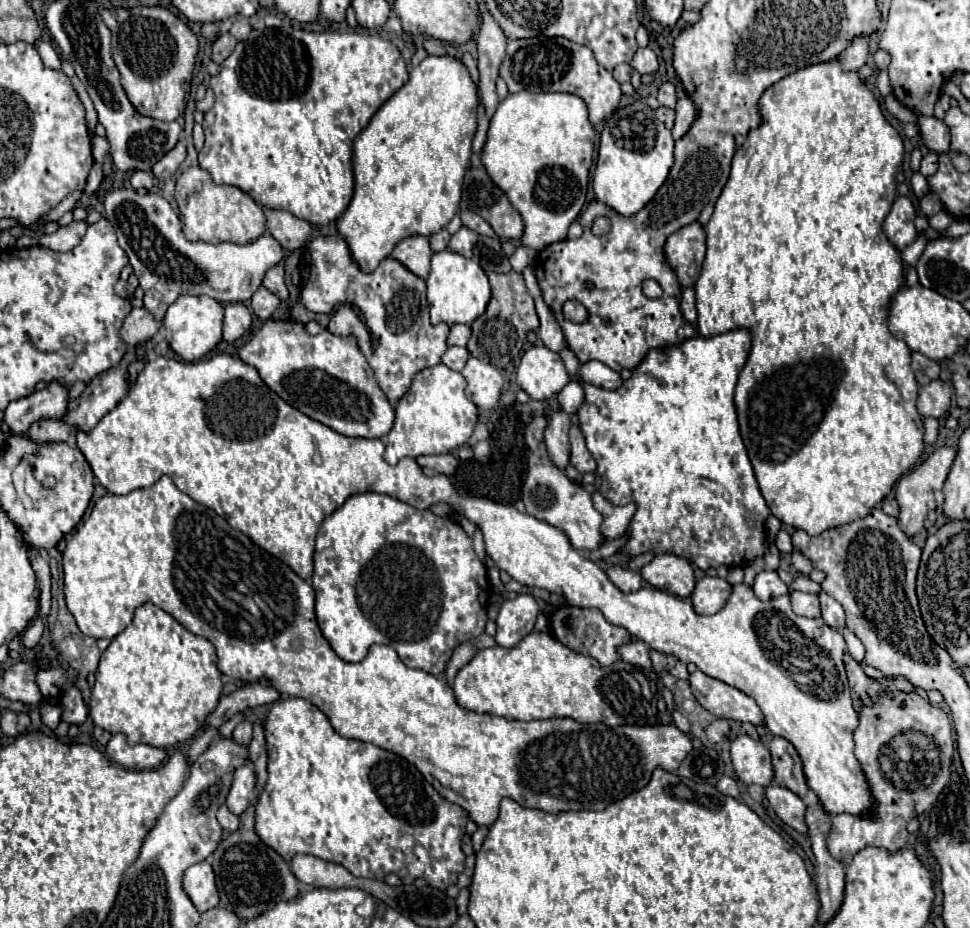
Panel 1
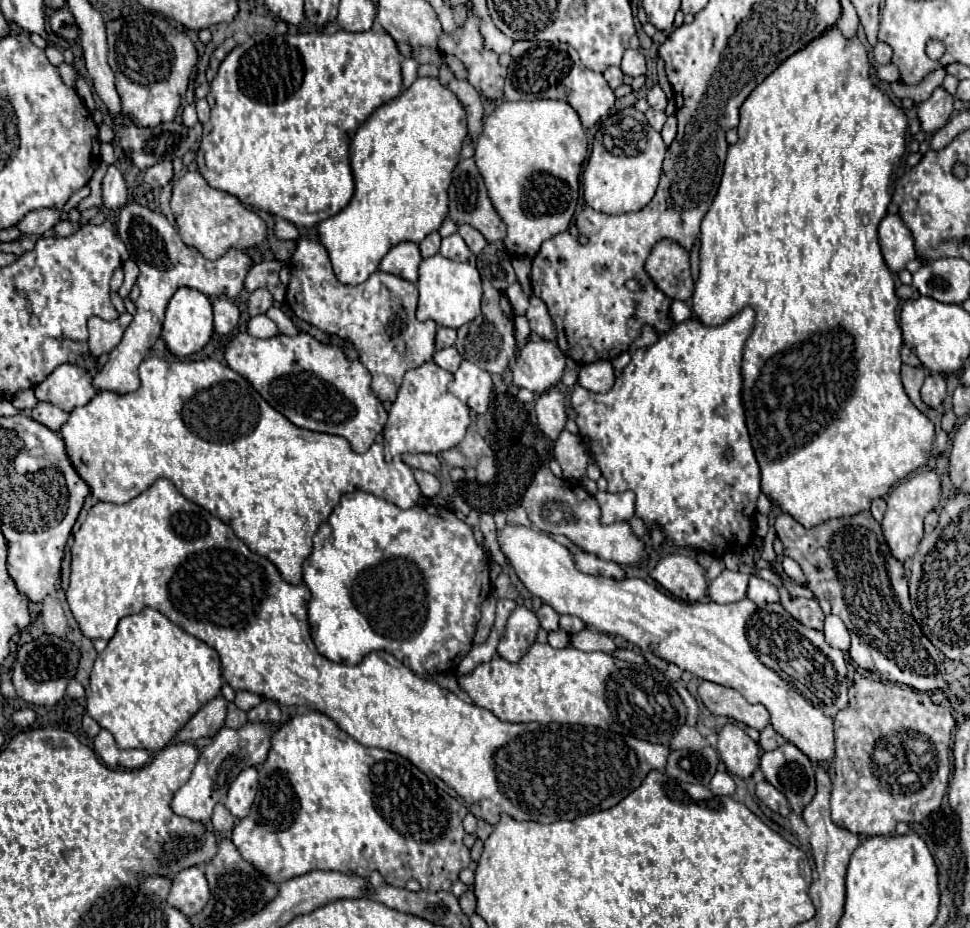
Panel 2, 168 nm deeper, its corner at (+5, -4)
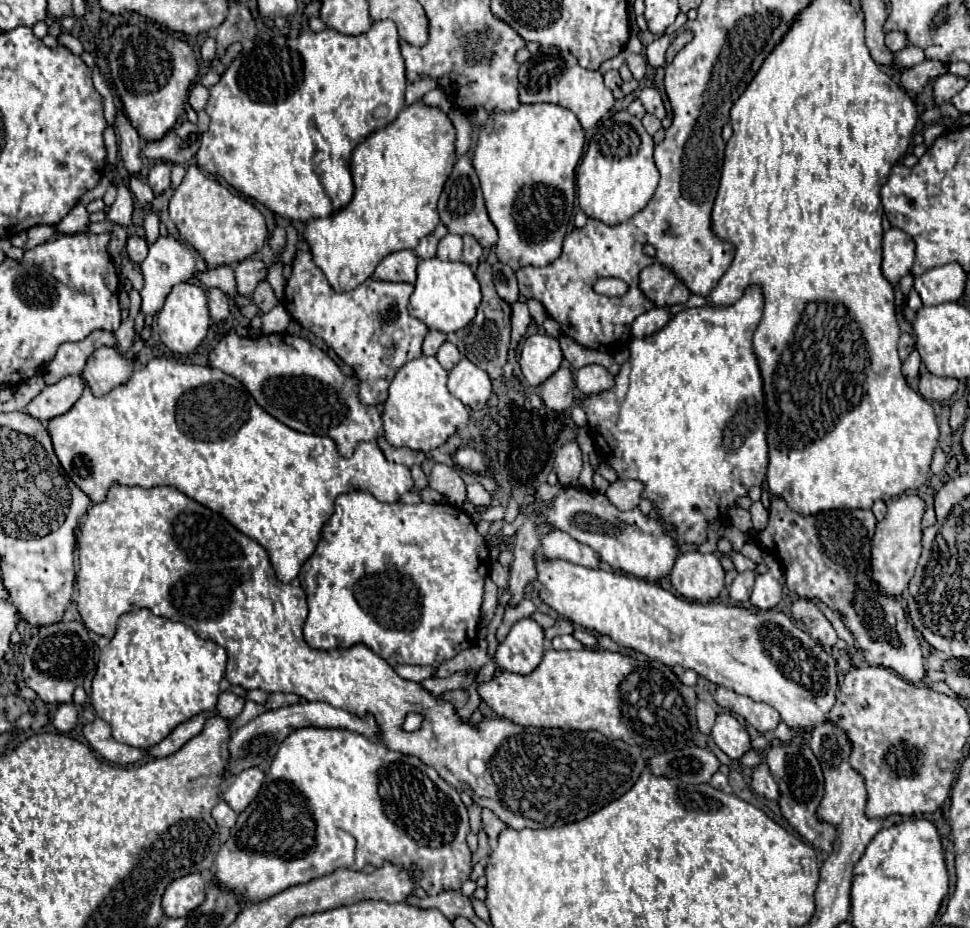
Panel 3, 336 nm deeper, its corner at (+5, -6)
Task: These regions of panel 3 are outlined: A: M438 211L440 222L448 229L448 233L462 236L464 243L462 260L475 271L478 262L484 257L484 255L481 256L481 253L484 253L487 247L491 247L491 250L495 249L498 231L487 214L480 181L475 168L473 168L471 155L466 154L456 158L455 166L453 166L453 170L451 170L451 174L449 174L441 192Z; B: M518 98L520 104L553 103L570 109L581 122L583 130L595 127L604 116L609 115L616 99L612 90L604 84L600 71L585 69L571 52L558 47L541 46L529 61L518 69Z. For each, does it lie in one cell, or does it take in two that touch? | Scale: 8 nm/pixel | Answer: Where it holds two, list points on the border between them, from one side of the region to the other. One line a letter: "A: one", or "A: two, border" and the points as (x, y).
A: two, border (462, 236), (466, 233), (470, 234), (484, 249)
B: one

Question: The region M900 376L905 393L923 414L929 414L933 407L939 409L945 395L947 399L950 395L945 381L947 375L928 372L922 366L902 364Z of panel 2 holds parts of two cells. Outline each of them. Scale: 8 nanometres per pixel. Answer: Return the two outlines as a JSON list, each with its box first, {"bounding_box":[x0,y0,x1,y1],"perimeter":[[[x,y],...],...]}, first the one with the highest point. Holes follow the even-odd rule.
[{"bounding_box":[900,364,930,414],"perimeter":[[[902,364],[900,370],[900,376],[903,384],[903,388],[905,389],[905,393],[915,407],[922,411],[923,414],[929,414],[930,409],[927,405],[925,405],[924,401],[921,400],[920,390],[921,386],[923,386],[926,370],[922,366],[912,366],[908,364]]]},{"bounding_box":[920,372,950,410],"perimeter":[[[926,372],[926,377],[920,390],[920,397],[930,410],[933,410],[933,407],[939,409],[943,399],[945,399],[945,395],[947,395],[947,399],[950,395],[950,389],[947,393],[947,381],[945,379],[948,379],[947,375]]]}]

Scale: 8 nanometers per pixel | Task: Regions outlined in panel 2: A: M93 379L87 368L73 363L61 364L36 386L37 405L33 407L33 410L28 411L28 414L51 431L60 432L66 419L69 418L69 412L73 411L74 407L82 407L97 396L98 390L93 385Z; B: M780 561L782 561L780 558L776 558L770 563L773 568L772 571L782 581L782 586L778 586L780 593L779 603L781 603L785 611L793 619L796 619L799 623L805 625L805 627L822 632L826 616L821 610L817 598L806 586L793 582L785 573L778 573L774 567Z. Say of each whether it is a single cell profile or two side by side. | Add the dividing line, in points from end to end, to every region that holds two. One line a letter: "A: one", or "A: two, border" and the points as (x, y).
A: two, border (38, 400), (47, 399), (68, 412)
B: two, border (782, 586), (792, 596), (814, 598)

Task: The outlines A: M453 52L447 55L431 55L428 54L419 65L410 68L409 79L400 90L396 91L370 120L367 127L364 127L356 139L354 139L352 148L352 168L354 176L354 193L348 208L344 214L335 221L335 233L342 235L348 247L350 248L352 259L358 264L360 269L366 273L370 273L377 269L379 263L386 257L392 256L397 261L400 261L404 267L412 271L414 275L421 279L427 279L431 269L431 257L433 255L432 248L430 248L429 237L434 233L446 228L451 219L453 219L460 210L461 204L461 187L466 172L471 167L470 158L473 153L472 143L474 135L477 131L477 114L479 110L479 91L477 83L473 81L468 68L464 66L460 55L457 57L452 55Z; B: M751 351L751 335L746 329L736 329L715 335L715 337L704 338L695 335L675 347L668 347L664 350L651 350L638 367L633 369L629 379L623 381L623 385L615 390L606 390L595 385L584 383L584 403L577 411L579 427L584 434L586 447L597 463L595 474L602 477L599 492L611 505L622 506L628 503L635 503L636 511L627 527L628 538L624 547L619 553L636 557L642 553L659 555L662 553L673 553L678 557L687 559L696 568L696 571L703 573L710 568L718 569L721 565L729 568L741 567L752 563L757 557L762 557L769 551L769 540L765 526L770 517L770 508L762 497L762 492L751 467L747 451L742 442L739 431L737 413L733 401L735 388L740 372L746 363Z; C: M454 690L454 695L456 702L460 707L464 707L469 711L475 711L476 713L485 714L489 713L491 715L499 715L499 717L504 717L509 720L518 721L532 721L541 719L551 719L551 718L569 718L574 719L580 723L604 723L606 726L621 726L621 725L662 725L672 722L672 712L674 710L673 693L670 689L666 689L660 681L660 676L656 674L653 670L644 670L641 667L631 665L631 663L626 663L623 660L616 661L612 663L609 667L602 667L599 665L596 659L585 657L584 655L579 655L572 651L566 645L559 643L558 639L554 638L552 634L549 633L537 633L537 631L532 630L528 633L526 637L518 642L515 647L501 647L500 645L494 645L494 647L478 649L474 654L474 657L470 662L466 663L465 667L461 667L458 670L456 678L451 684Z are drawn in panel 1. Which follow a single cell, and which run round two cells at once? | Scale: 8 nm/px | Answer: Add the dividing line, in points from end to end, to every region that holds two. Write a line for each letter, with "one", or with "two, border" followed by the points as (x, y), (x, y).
A: two, border (428, 237), (421, 234), (406, 236), (393, 247), (391, 255)
B: one
C: one

